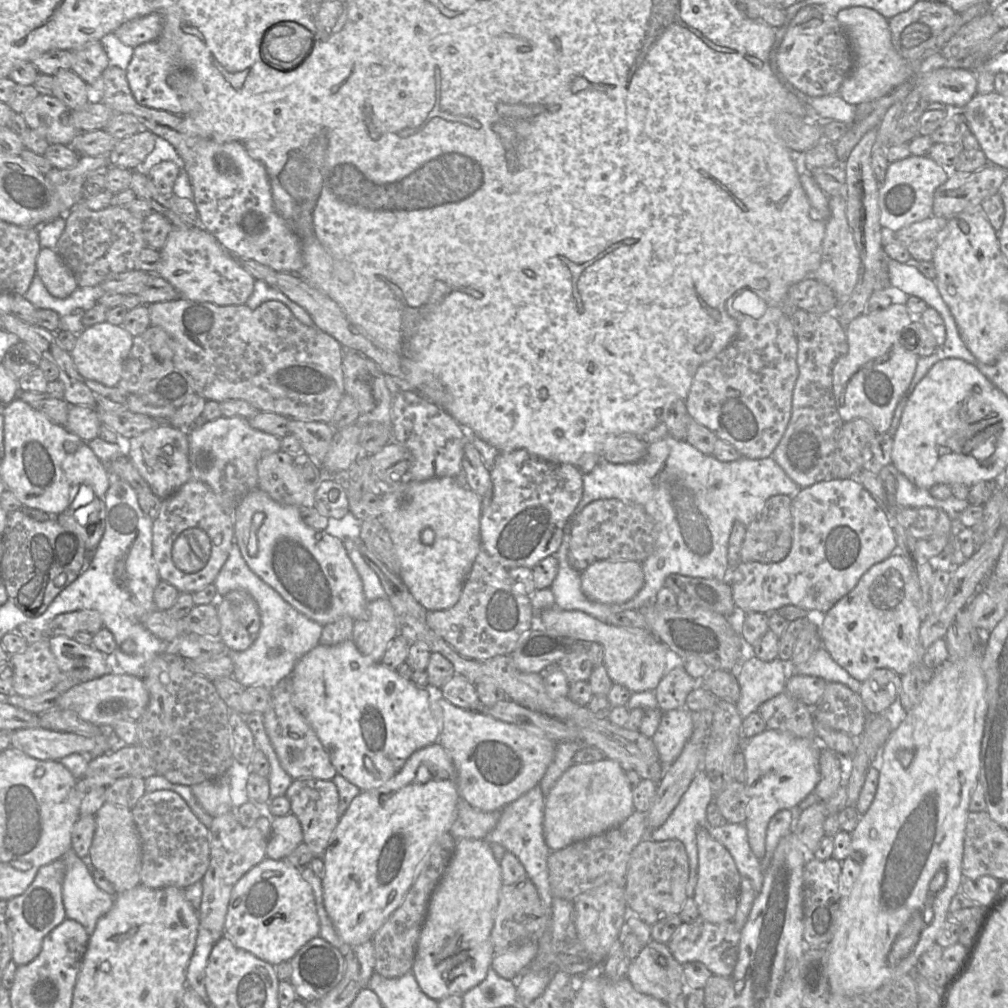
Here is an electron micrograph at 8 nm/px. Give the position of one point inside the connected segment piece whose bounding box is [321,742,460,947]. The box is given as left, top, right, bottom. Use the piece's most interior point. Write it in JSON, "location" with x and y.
{"location":[379,843]}

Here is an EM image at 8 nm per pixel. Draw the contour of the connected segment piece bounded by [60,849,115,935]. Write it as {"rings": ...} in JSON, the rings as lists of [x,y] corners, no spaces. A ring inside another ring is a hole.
{"rings":[[[73,849],[66,852],[60,859],[64,860],[66,871],[62,883],[62,899],[66,918],[79,922],[91,935],[100,917],[112,908],[115,895],[101,890],[95,883],[91,872],[83,859],[79,858]]]}

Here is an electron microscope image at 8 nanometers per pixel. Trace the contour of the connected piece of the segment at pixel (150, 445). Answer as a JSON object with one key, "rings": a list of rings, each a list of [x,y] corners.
{"rings":[[[161,424],[129,440],[128,457],[160,499],[167,498],[191,480],[188,431]]]}

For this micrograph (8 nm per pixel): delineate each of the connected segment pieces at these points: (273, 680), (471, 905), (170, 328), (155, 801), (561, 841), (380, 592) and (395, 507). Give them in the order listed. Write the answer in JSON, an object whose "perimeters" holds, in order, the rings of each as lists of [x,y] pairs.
{"perimeters":[[[[235,541],[213,584],[219,596],[232,590],[246,591],[258,606],[261,627],[256,640],[244,651],[228,652],[234,665],[232,677],[245,687],[263,686],[272,689],[283,678],[290,676],[296,662],[319,644],[323,627],[296,610],[256,575],[247,565]]],[[[458,839],[454,854],[430,896],[412,966],[420,989],[430,998],[439,1001],[448,996],[462,997],[485,979],[495,956],[491,931],[502,885],[500,863],[494,858],[490,843],[484,839]]],[[[184,298],[147,305],[150,326],[164,329],[172,340],[174,365],[192,379],[195,393],[206,401],[244,400],[260,412],[303,421],[331,423],[345,394],[342,346],[316,326],[300,322],[282,302],[269,300],[256,309],[245,304],[218,306]]],[[[172,790],[149,792],[131,808],[131,811],[141,844],[140,884],[153,889],[167,886],[186,889],[203,879],[210,863],[209,829],[195,816],[180,795]]],[[[611,759],[573,763],[556,781],[544,801],[543,834],[550,851],[602,834],[621,825],[635,811],[625,771]]],[[[346,537],[342,539],[346,552],[356,568],[363,584],[363,592],[367,602],[387,598],[379,577],[366,563],[360,554],[353,539]]],[[[442,477],[426,481],[405,480],[390,487],[383,494],[381,521],[389,533],[399,561],[404,585],[427,611],[446,610],[460,599],[464,583],[481,549],[480,518],[483,499],[458,478]]]]}

